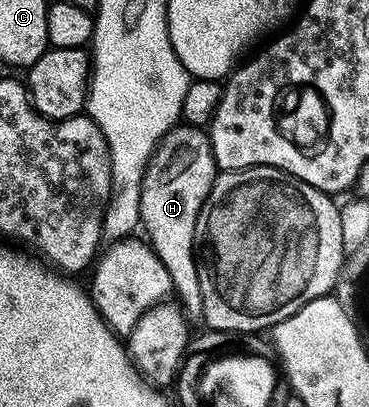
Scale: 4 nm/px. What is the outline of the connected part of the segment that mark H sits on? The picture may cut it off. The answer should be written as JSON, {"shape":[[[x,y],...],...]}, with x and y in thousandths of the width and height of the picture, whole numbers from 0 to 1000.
{"shape":[[[488,302],[425,356],[379,452],[379,553],[401,570],[401,600],[461,676],[474,727],[488,727],[485,747],[520,784],[542,784],[553,774],[526,619],[531,550],[547,509],[564,501],[564,482],[588,432],[572,334],[550,314]]]}

